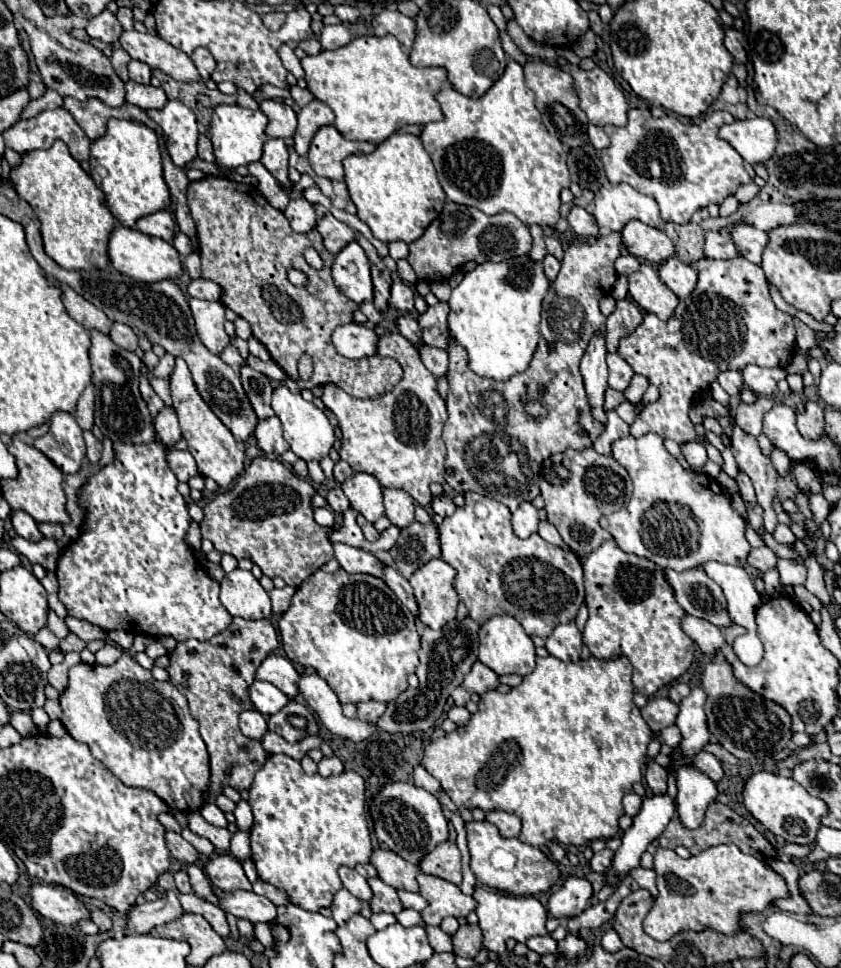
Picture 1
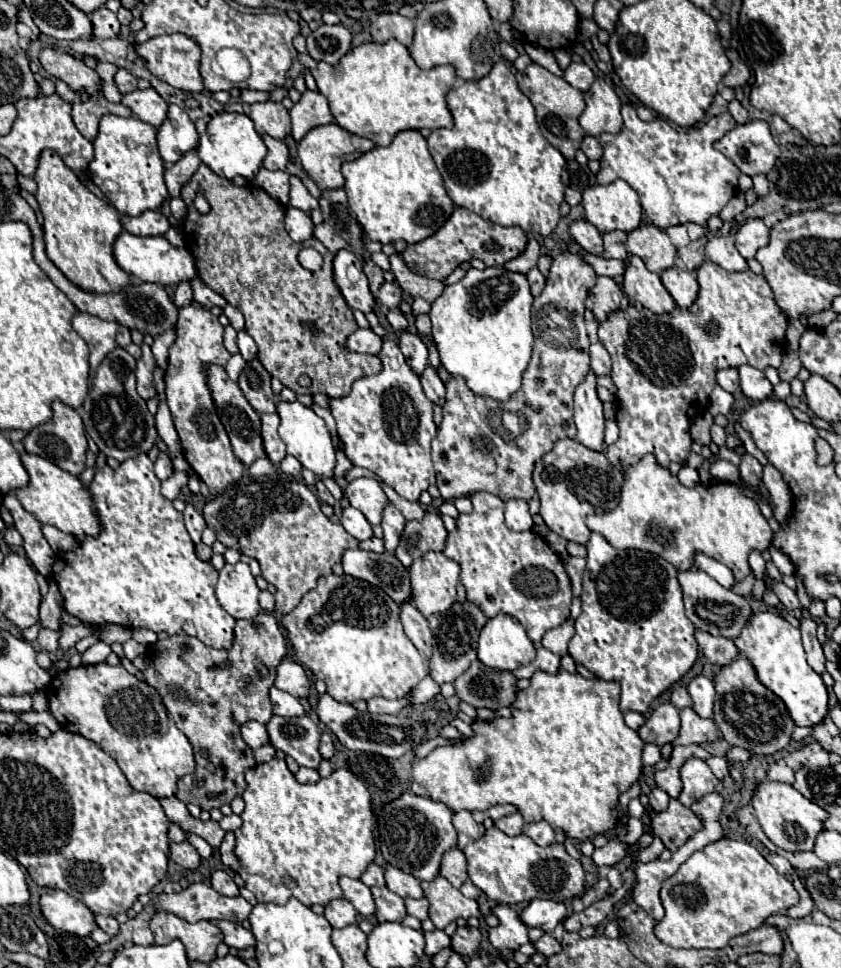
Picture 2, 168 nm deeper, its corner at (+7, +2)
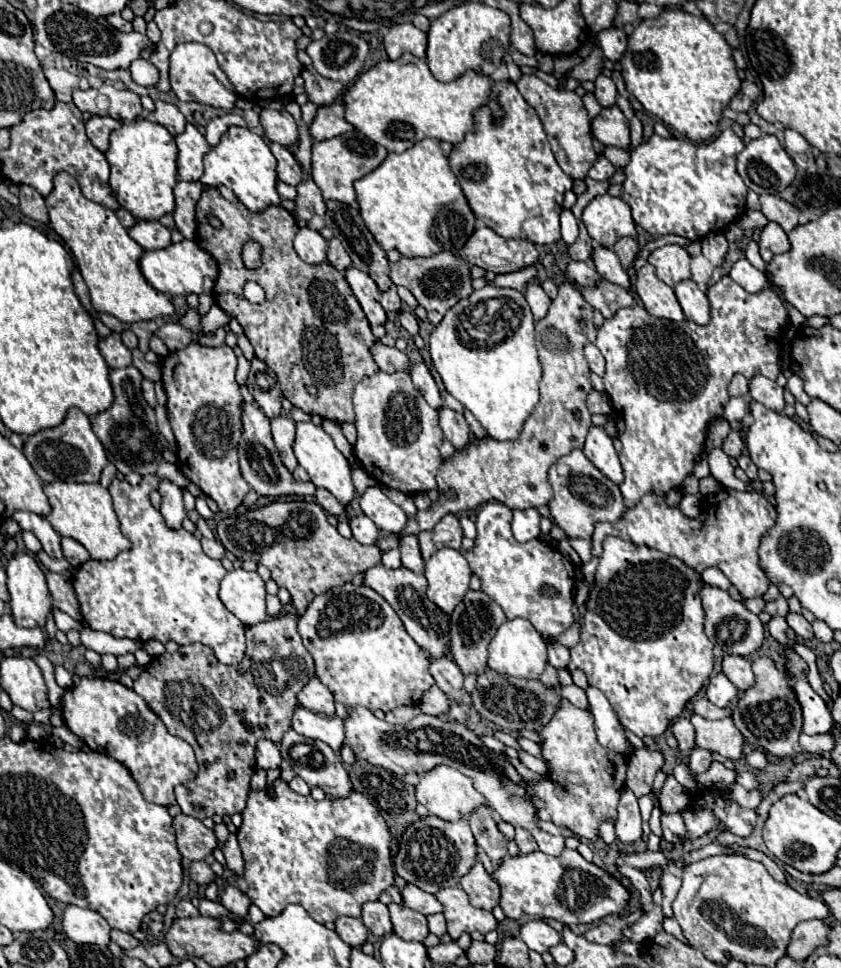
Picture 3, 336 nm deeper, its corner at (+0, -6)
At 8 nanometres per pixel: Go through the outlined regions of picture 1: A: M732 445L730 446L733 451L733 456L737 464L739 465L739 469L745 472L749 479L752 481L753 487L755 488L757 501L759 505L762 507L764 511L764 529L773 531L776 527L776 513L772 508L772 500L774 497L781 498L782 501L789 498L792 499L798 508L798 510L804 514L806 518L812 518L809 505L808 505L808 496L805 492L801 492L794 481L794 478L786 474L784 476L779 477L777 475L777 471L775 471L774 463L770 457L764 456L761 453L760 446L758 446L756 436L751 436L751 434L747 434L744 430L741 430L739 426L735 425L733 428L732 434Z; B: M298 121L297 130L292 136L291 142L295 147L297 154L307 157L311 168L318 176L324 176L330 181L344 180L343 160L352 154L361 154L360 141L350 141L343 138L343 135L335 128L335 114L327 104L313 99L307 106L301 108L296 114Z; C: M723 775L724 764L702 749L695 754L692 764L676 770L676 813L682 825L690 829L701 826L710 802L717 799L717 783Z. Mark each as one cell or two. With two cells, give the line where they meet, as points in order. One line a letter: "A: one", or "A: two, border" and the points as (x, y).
A: one
B: two, border (333, 125), (323, 125), (314, 134), (306, 153), (307, 156)
C: two, border (691, 764), (706, 773), (716, 783)

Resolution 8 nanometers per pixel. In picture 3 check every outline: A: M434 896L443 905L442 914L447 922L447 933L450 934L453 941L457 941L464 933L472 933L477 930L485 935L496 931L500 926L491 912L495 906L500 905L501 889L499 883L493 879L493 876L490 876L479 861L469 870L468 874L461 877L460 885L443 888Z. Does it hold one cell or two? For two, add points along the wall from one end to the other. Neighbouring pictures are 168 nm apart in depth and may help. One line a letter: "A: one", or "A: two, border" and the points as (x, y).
A: two, border (460, 885), (472, 905), (490, 912)

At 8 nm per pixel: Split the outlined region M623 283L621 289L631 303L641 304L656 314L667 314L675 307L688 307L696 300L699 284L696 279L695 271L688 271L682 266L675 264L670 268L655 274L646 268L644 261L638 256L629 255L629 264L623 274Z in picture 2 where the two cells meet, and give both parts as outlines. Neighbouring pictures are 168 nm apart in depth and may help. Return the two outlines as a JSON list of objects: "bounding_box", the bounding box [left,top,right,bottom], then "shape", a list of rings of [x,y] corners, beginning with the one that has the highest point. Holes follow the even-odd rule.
[{"bounding_box":[621,255,677,314],"shape":[[[629,255],[623,278],[621,289],[629,302],[641,304],[656,314],[667,314],[677,307],[676,301],[662,284],[660,275],[648,270],[638,256]]]},{"bounding_box":[660,264,699,307],"shape":[[[675,264],[660,272],[662,284],[674,301],[677,307],[688,307],[696,300],[699,284],[695,271],[688,271],[682,266]]]}]

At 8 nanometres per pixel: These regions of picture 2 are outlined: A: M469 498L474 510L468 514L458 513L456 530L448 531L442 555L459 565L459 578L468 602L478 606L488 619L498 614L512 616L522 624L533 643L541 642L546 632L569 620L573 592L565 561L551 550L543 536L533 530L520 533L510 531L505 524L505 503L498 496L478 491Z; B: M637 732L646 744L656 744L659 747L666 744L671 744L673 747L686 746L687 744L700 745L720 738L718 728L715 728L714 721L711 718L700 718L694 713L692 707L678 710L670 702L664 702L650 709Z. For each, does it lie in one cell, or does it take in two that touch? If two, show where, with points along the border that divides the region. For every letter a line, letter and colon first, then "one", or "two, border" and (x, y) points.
A: one
B: two, border (679, 710), (680, 727), (671, 743)

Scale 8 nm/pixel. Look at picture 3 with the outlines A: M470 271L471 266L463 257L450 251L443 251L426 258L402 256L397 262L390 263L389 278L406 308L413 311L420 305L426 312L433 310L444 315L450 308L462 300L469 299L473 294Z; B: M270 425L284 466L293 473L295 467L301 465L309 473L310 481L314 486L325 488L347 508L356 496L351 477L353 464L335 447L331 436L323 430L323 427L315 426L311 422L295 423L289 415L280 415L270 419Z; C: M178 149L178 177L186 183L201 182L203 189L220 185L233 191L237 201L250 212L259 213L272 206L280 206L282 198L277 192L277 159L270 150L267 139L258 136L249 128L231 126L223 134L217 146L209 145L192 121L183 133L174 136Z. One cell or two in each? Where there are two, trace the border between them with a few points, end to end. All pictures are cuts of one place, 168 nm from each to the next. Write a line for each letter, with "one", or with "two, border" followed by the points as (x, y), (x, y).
A: two, border (395, 286), (404, 286), (419, 304)
B: two, border (296, 423), (292, 450), (298, 464)
C: two, border (211, 146), (203, 157), (203, 175), (200, 181)

